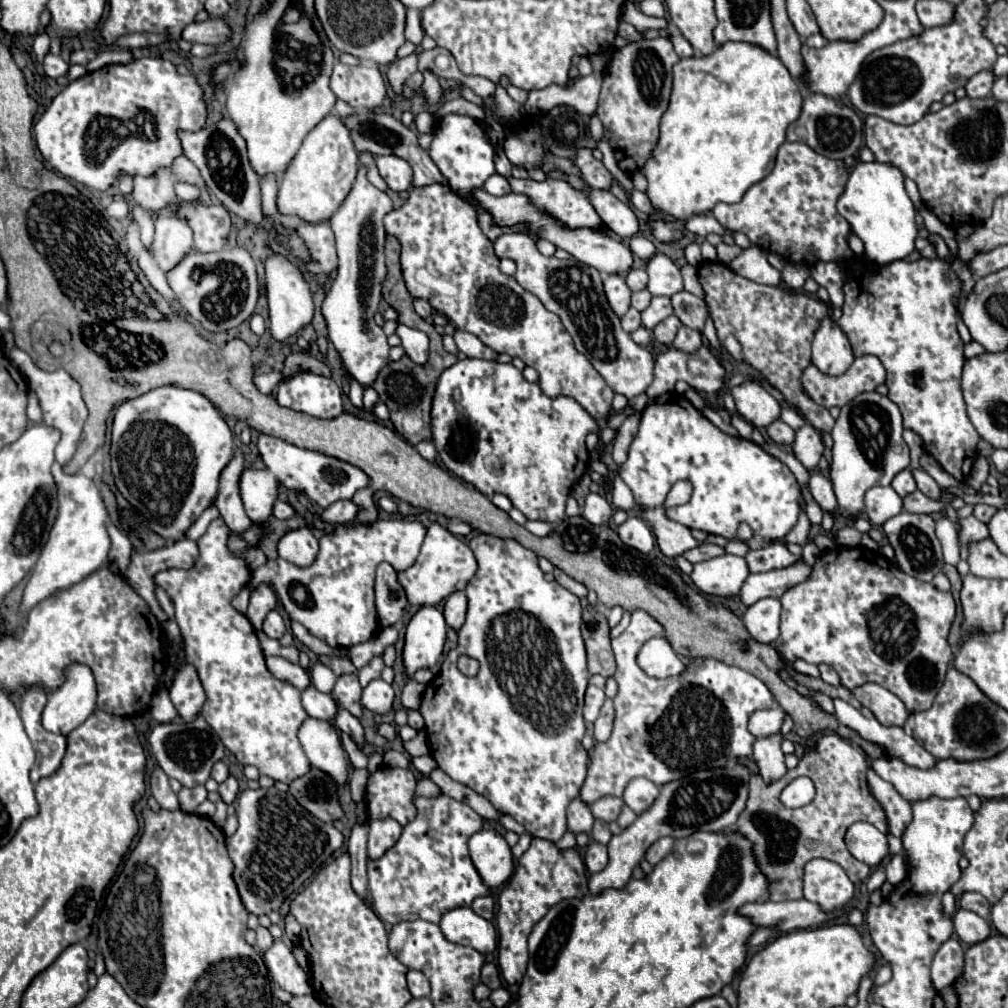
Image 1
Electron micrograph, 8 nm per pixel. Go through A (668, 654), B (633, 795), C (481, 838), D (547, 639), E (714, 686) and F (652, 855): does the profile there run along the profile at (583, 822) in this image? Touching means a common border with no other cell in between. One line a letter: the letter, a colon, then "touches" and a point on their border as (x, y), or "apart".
A: apart
B: apart
C: apart
D: touches (565, 812)
E: touches (583, 800)
F: apart

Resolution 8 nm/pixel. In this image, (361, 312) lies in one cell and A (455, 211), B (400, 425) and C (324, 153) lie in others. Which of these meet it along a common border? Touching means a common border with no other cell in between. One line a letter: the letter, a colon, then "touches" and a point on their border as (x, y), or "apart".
A: touches (384, 217)
B: touches (378, 373)
C: touches (343, 200)

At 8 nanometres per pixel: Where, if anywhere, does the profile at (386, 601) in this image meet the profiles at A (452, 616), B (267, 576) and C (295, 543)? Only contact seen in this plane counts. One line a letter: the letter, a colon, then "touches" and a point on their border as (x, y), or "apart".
A: apart
B: touches (382, 562)
C: apart

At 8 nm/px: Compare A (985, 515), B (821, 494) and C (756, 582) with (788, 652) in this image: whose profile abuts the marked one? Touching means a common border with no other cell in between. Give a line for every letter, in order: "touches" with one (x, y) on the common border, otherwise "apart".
A: apart
B: apart
C: touches (798, 583)

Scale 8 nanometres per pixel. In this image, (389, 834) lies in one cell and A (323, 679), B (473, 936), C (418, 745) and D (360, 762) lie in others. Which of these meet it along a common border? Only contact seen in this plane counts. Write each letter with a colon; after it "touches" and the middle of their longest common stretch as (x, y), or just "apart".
A: apart
B: apart
C: apart
D: apart

